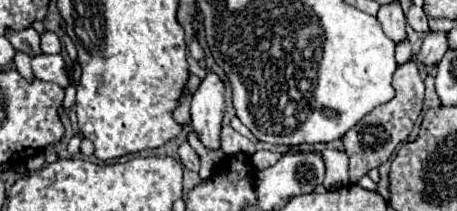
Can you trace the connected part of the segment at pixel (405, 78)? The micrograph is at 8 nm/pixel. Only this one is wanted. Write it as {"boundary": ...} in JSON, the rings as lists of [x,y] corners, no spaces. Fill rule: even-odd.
{"boundary":[[[407,62],[397,68],[397,72],[393,76],[393,88],[397,92],[393,100],[371,110],[363,120],[359,120],[359,124],[355,124],[355,128],[351,128],[343,136],[345,152],[349,156],[349,180],[353,184],[361,176],[365,176],[371,168],[377,168],[379,164],[383,164],[393,154],[393,150],[397,148],[399,142],[407,140],[417,116],[421,114],[425,86],[423,86],[423,78],[419,76],[415,62]]]}

